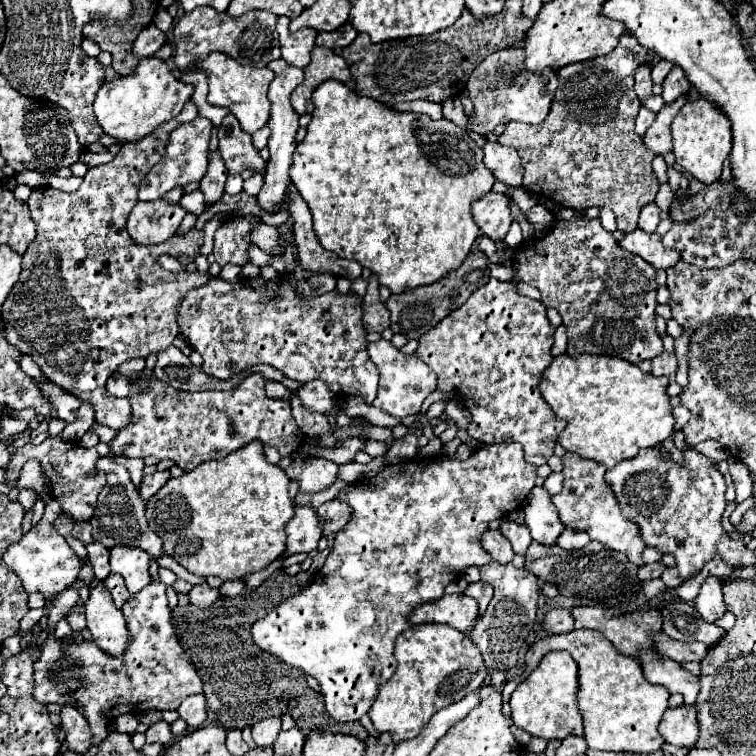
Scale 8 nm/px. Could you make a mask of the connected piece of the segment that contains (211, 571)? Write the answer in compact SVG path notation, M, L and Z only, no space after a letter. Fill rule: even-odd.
M252 441L252 443L248 443L248 445L244 445L242 449L238 449L238 451L234 451L234 453L230 453L230 455L226 455L224 459L220 459L220 461L204 461L204 463L200 463L196 469L192 469L192 471L188 471L188 473L184 473L184 475L180 475L180 477L176 477L176 479L170 479L148 503L146 503L146 517L148 517L148 523L150 523L150 529L152 531L156 531L158 535L160 535L160 539L164 541L164 551L170 555L170 557L174 557L182 567L186 567L190 573L194 573L194 575L202 575L202 577L208 577L208 575L216 575L216 577L220 577L220 579L240 579L240 577L244 577L244 575L248 575L248 573L254 573L254 571L260 571L260 569L264 569L266 565L270 565L276 557L280 557L282 553L284 553L284 549L286 549L286 523L292 519L292 515L294 515L294 501L292 501L292 497L290 497L290 493L288 493L288 487L290 487L290 477L284 473L284 469L282 467L278 467L278 465L274 465L274 463L270 463L268 459L266 459L266 455L264 455L264 443L262 441Z

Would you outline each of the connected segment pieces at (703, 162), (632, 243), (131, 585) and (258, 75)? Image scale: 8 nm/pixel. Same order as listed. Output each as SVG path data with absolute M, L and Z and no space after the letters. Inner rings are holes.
M698 97L696 101L686 101L680 113L672 119L672 143L676 163L690 171L702 183L714 183L720 179L722 163L732 149L732 125L726 113L712 105L712 101Z
M636 229L632 233L626 233L624 239L620 239L618 243L622 249L640 255L656 269L670 269L680 261L680 253L666 249L658 233L646 233L642 229Z
M128 545L110 549L110 567L114 573L124 577L130 593L138 593L144 585L150 583L148 565L150 557L142 549L132 549Z
M210 53L206 59L200 59L196 63L200 69L206 69L208 75L208 103L216 107L228 107L236 119L240 121L240 127L246 133L256 133L268 123L270 117L270 101L268 101L268 85L272 81L272 71L268 67L244 67L232 57L224 57L224 53Z

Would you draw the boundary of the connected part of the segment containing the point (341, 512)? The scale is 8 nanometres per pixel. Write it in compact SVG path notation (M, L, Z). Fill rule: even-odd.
M336 499L324 503L320 509L324 509L318 515L318 519L324 521L322 523L322 537L326 537L326 541L330 545L332 543L332 535L336 535L348 523L350 509L348 509L348 505L344 505L342 501L336 501Z

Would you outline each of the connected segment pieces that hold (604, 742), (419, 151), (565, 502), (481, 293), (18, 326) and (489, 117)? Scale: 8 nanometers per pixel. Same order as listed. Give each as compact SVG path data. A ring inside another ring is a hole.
M574 629L566 635L540 639L528 649L524 657L524 669L520 675L514 675L514 679L526 679L538 665L538 659L556 649L568 651L578 663L578 705L584 717L584 737L590 749L630 753L654 753L662 749L664 739L658 733L658 723L668 709L668 691L660 685L648 683L644 679L642 665L632 657L616 653L612 643L600 631Z
M328 79L328 81L320 83L316 87L316 93L312 93L312 103L314 103L312 121L308 125L306 139L302 143L298 143L298 147L296 147L294 163L290 167L290 179L296 185L296 189L300 189L302 199L310 207L310 213L316 221L314 231L316 231L322 247L336 253L338 257L354 259L362 267L372 269L378 275L380 285L386 285L392 293L402 293L406 289L414 289L414 287L420 287L420 285L430 285L430 283L438 281L440 277L444 277L444 273L448 273L450 269L456 269L466 259L468 251L474 245L474 239L480 235L480 229L476 227L476 221L474 221L472 211L470 211L470 203L476 197L480 197L482 193L490 191L494 181L496 181L494 173L490 169L484 169L482 149L468 135L468 131L460 129L458 125L452 125L452 121L448 121L448 119L434 121L434 119L430 119L428 115L422 115L422 113L394 111L394 109L382 105L380 101L360 97L358 93L354 93L352 89L348 89L344 83L340 83L336 79Z
M566 453L562 457L564 463L564 487L558 495L552 497L552 503L556 505L560 513L560 521L570 527L570 529L582 529L586 531L592 539L600 541L602 545L624 553L632 563L644 565L640 553L644 551L644 541L640 541L640 533L636 531L636 525L620 513L618 501L614 499L612 491L608 489L604 481L606 467L602 463L596 463L592 459L584 459L576 453Z
M490 277L490 281L484 287L476 289L462 307L452 311L428 333L424 333L424 337L420 337L418 355L436 373L438 391L454 395L454 387L458 389L458 399L472 413L472 423L468 425L470 437L480 443L518 441L524 447L528 463L544 465L554 455L556 439L566 425L552 413L538 391L542 371L552 363L552 335L554 327L546 319L546 307L540 301L522 297L516 291L516 283L512 281L498 281Z
M190 99L174 119L158 125L148 137L142 137L140 141L126 141L114 161L88 169L78 191L66 193L52 187L38 187L28 199L32 221L36 223L36 239L22 255L20 279L2 305L6 337L14 347L34 359L48 381L60 385L80 401L90 403L94 407L96 421L110 429L126 425L132 411L128 399L118 399L108 393L106 379L120 363L170 347L178 335L176 315L180 301L194 285L204 285L210 277L210 273L170 273L162 269L158 265L158 257L152 253L154 245L136 245L124 229L124 221L138 201L140 181L152 165L162 159L172 129L196 117L198 107Z
M506 47L502 51L490 53L482 63L476 65L476 69L470 73L466 81L468 97L474 103L474 115L470 117L472 131L486 135L496 125L508 121L520 123L544 121L556 87L558 87L558 73L554 69L532 73L524 67L524 49Z

